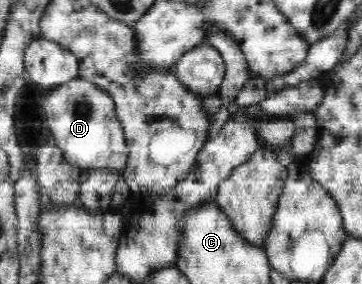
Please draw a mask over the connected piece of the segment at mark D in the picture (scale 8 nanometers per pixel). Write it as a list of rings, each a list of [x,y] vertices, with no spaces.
[[[79,77],[71,79],[58,85],[59,89],[51,91],[45,95],[43,110],[51,135],[55,139],[57,148],[63,151],[64,159],[69,164],[73,164],[82,169],[113,169],[121,174],[128,167],[129,147],[126,136],[124,135],[123,124],[116,114],[116,102],[111,95],[103,88],[99,88],[91,80]]]

